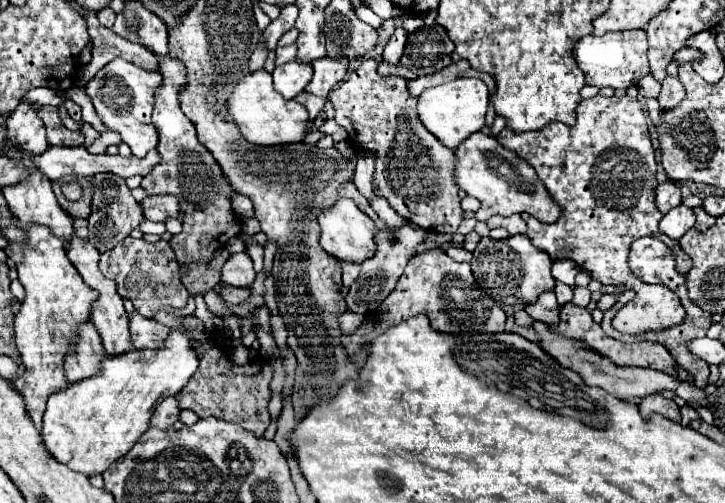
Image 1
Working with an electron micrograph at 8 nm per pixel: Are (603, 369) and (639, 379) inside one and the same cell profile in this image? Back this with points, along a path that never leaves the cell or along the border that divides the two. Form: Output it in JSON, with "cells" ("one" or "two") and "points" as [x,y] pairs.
{"cells":"one","points":[[621,374]]}

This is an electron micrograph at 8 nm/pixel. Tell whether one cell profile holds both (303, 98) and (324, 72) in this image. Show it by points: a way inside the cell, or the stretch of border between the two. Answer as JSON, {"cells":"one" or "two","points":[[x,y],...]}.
{"cells":"two","points":[[305,89],[307,92],[310,92],[311,94],[314,94],[315,96],[324,99],[324,108],[322,109],[323,113]]}

